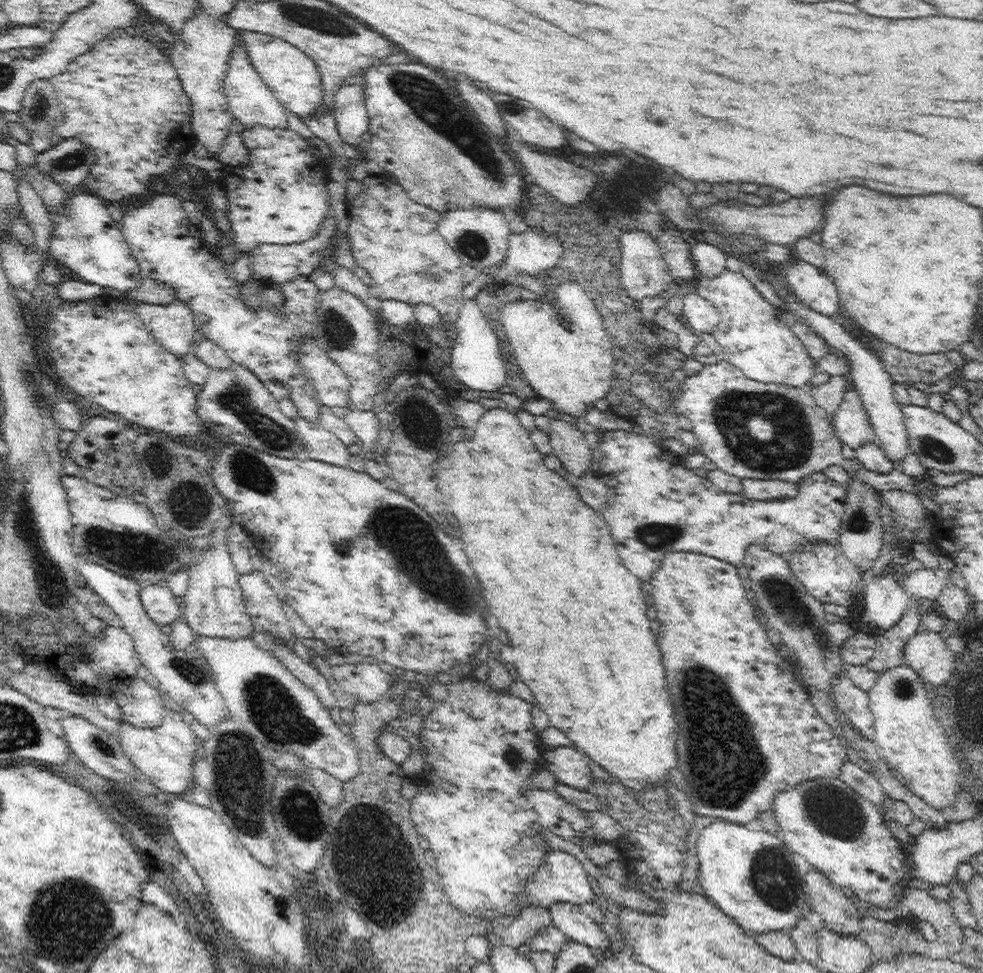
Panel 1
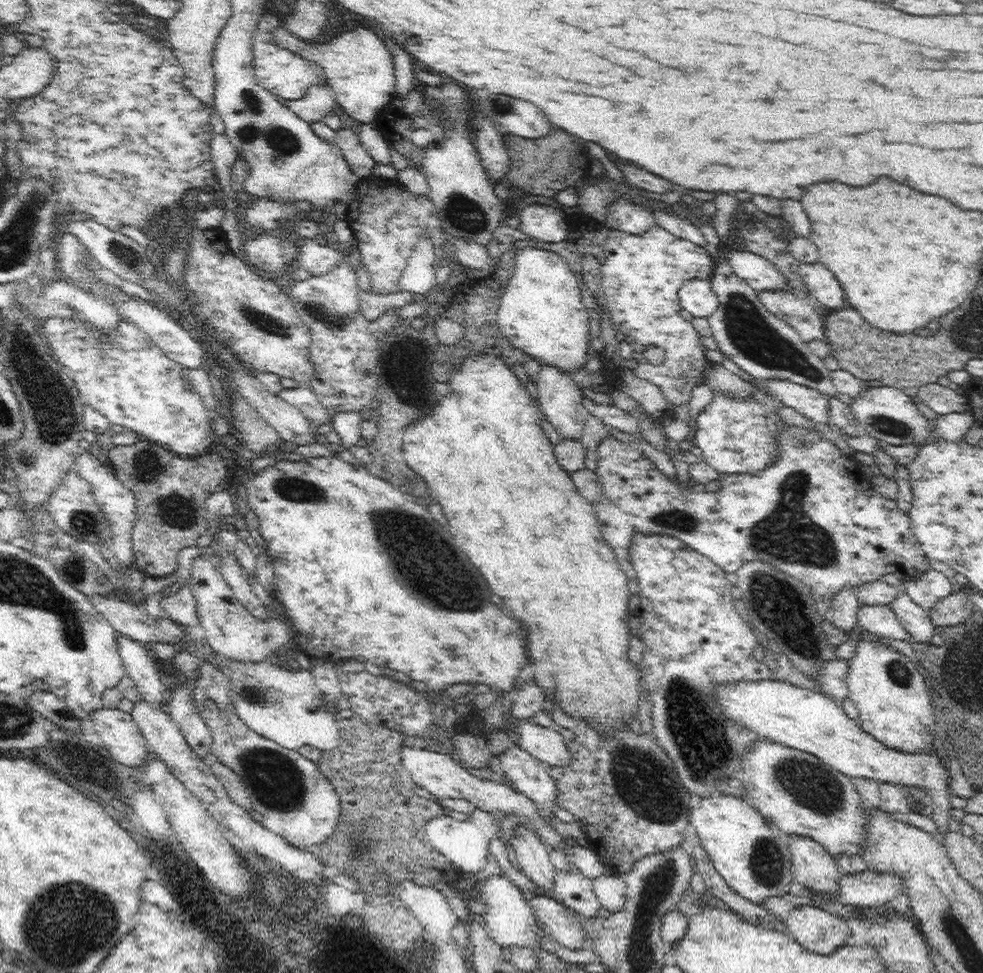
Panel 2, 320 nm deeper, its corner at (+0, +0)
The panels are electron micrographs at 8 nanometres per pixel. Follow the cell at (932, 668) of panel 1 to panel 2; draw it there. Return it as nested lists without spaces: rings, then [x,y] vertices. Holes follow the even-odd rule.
[[[905,593],[894,601],[891,607],[913,642],[926,647],[932,645],[936,624],[931,613],[914,604]]]

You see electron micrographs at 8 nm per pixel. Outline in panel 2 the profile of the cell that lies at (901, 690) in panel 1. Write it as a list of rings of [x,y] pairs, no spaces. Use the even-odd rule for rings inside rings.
[[[869,640],[861,641],[854,652],[855,655],[849,660],[849,675],[847,678],[848,688],[850,691],[850,698],[856,703],[860,713],[860,728],[866,735],[876,739],[878,744],[886,747],[886,749],[894,750],[898,753],[908,754],[908,755],[926,755],[926,757],[931,757],[936,755],[933,750],[934,736],[936,736],[936,718],[932,714],[932,706],[930,706],[929,694],[926,693],[926,685],[915,660],[910,657],[898,653],[896,649],[892,649],[884,644],[879,644],[877,642],[871,642]]]

